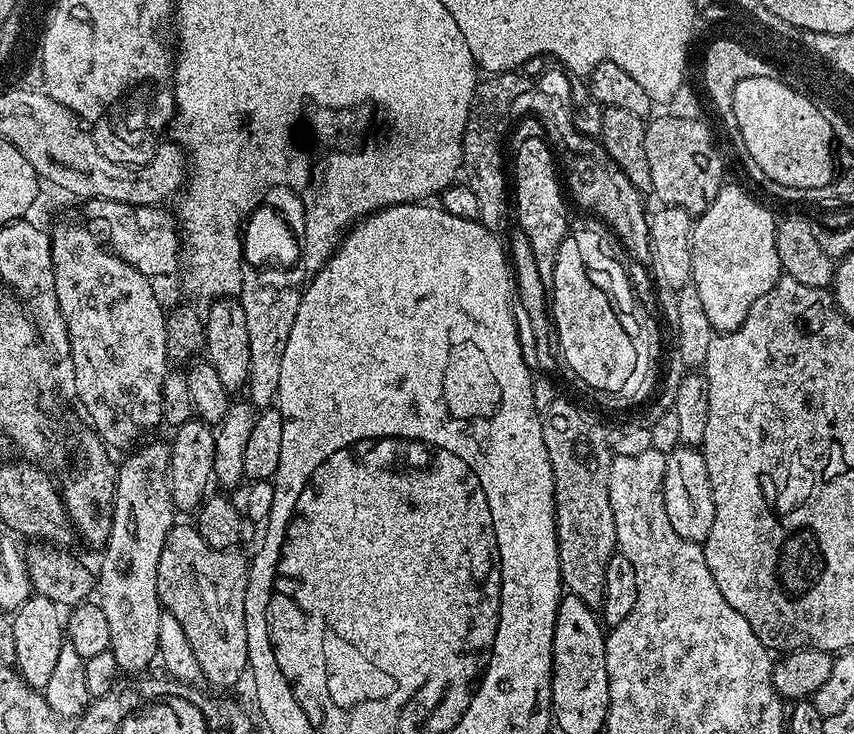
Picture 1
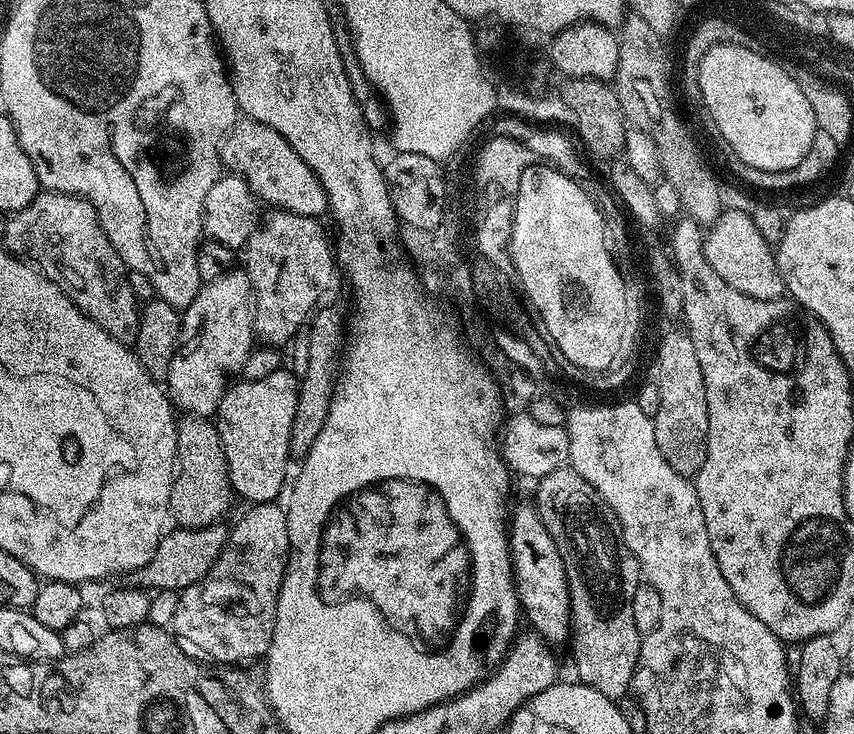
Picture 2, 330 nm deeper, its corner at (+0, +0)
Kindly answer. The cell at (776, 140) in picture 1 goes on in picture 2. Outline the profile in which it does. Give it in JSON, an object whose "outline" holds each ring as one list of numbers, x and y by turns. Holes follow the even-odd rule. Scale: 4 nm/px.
{"outline":[[716,45,707,50,702,61,704,68,697,74,700,84,704,84,701,105,708,111,717,134,728,143,727,151,755,168,778,169,796,164,800,156,804,156,808,140,812,140,812,112,808,112,808,104,804,104,804,96,796,92,796,84,792,84,776,64,752,56,752,52,744,52,744,48,719,48]]}

